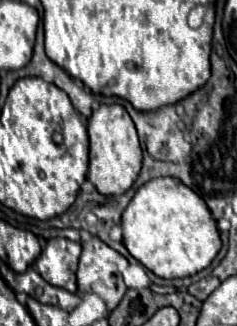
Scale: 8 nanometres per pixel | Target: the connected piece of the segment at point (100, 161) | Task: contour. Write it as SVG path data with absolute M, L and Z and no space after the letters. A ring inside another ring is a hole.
M101 104L89 118L87 124L89 132L89 172L87 178L95 184L95 188L109 196L109 194L123 194L131 188L135 178L141 170L141 142L135 130L135 124L129 112L121 104Z

